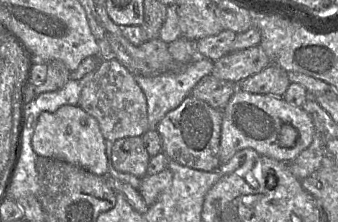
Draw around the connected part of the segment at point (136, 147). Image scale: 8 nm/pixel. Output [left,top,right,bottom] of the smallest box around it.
[111,137,150,178]

